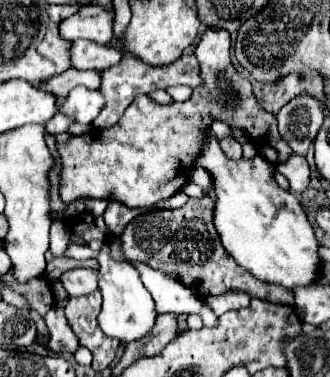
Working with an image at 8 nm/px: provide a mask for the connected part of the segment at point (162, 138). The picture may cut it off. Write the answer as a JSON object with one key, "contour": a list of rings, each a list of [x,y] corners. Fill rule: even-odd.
{"contour":[[[206,29],[194,51],[206,85],[202,89],[194,89],[192,99],[174,105],[160,105],[148,95],[138,95],[130,109],[126,109],[124,117],[120,117],[120,121],[110,129],[92,129],[86,135],[70,137],[66,143],[58,143],[64,165],[60,185],[62,201],[74,203],[78,199],[114,199],[128,207],[150,207],[172,197],[188,181],[196,155],[202,149],[200,135],[216,117],[226,125],[232,123],[244,129],[256,151],[268,161],[286,161],[292,153],[282,137],[278,137],[276,117],[270,117],[270,113],[262,113],[262,109],[258,109],[252,85],[247,79],[240,78],[230,61],[230,46],[231,37],[224,29]],[[218,73],[224,73],[226,79],[231,81],[230,89],[236,93],[236,105],[232,107],[224,106],[232,97],[218,87]]]}

